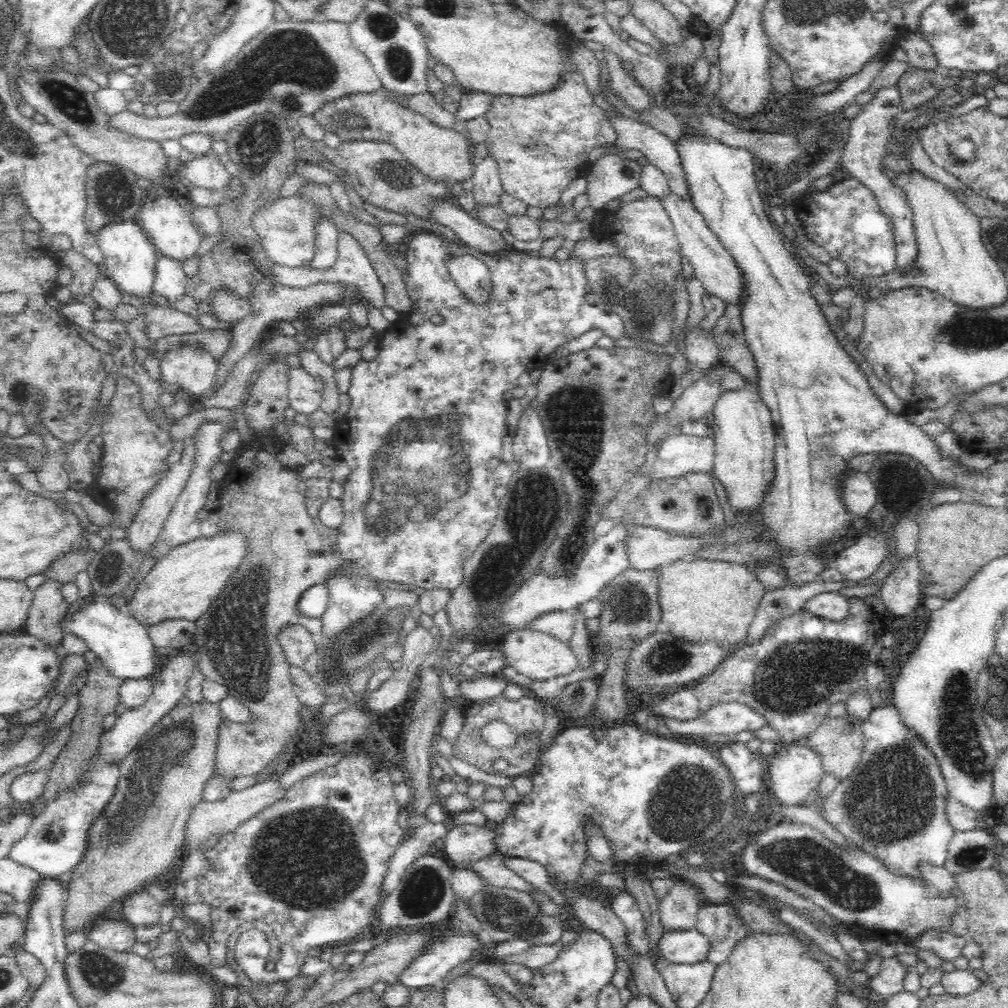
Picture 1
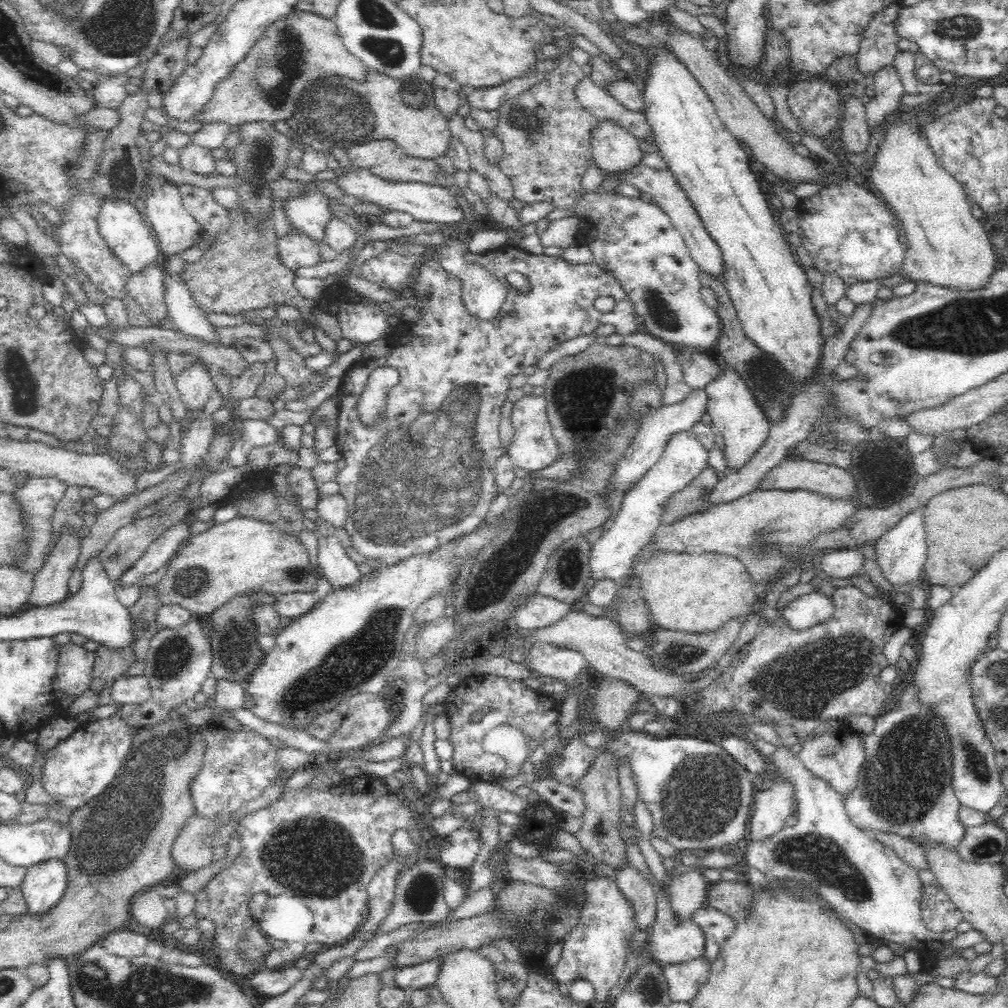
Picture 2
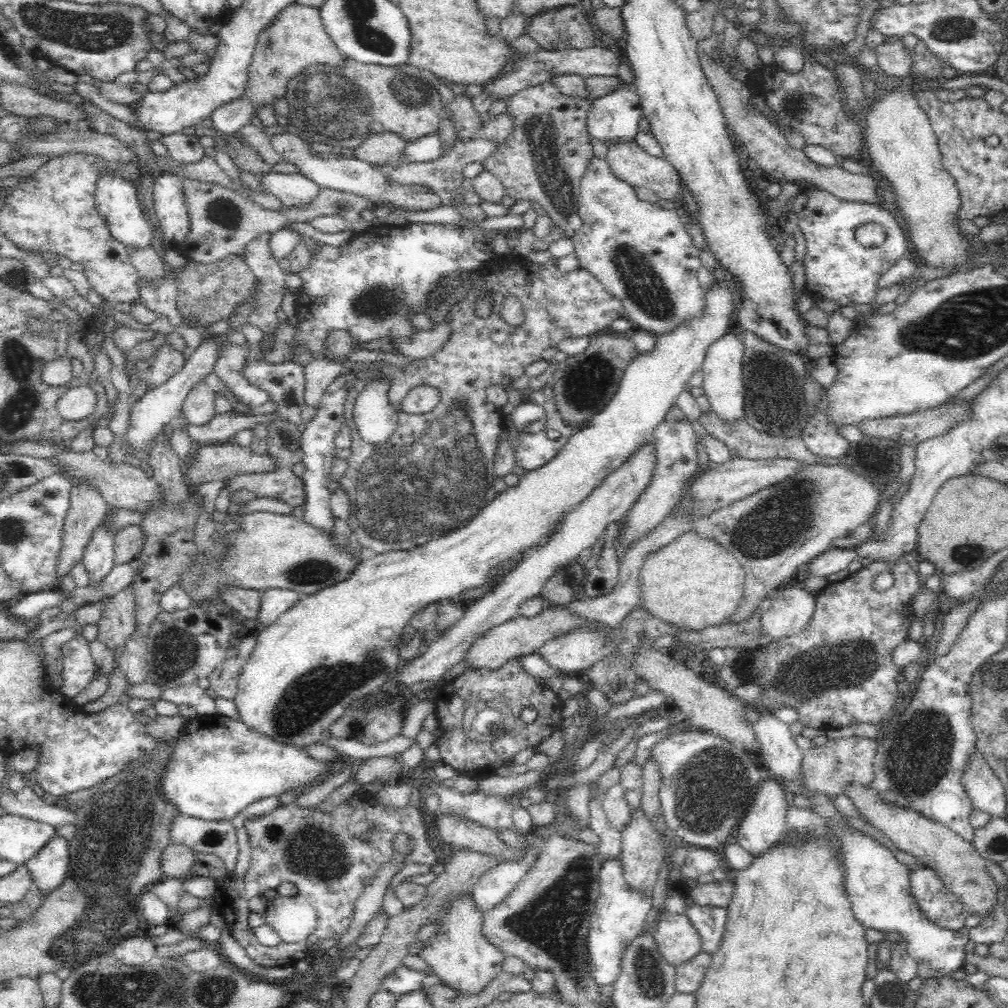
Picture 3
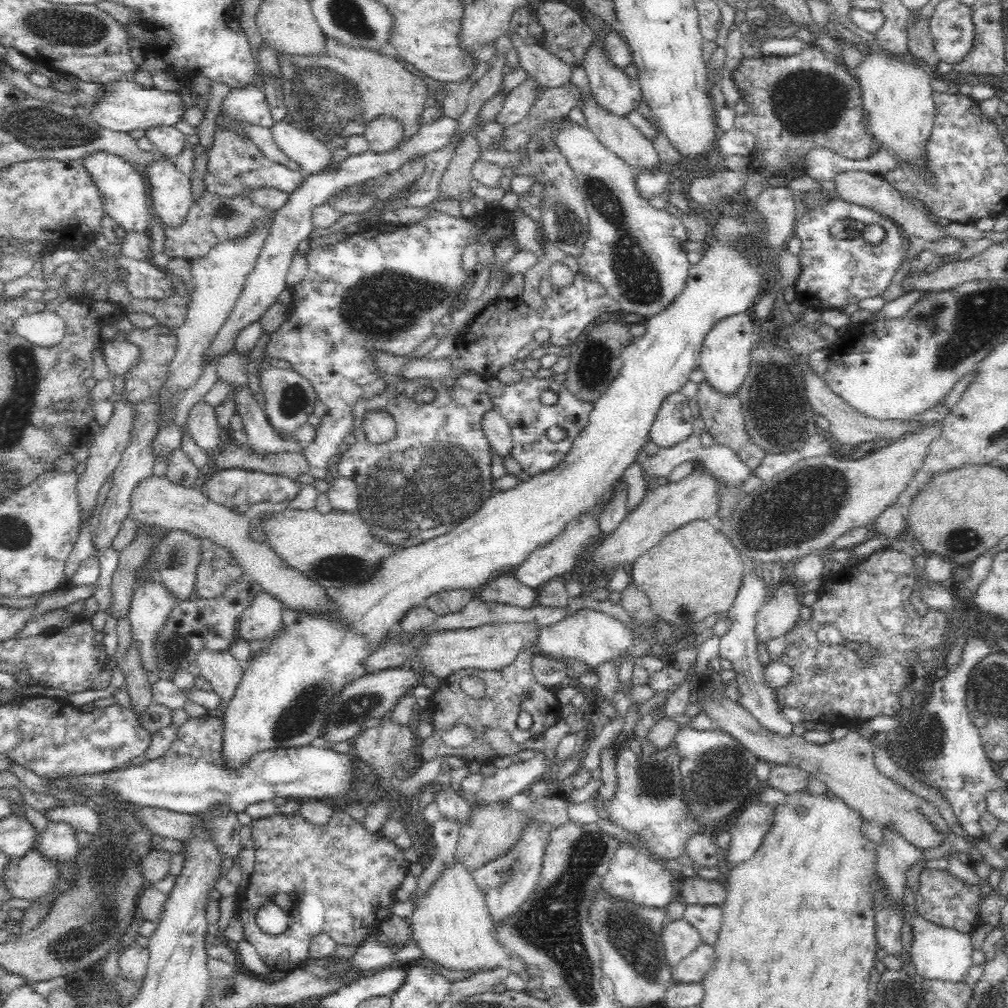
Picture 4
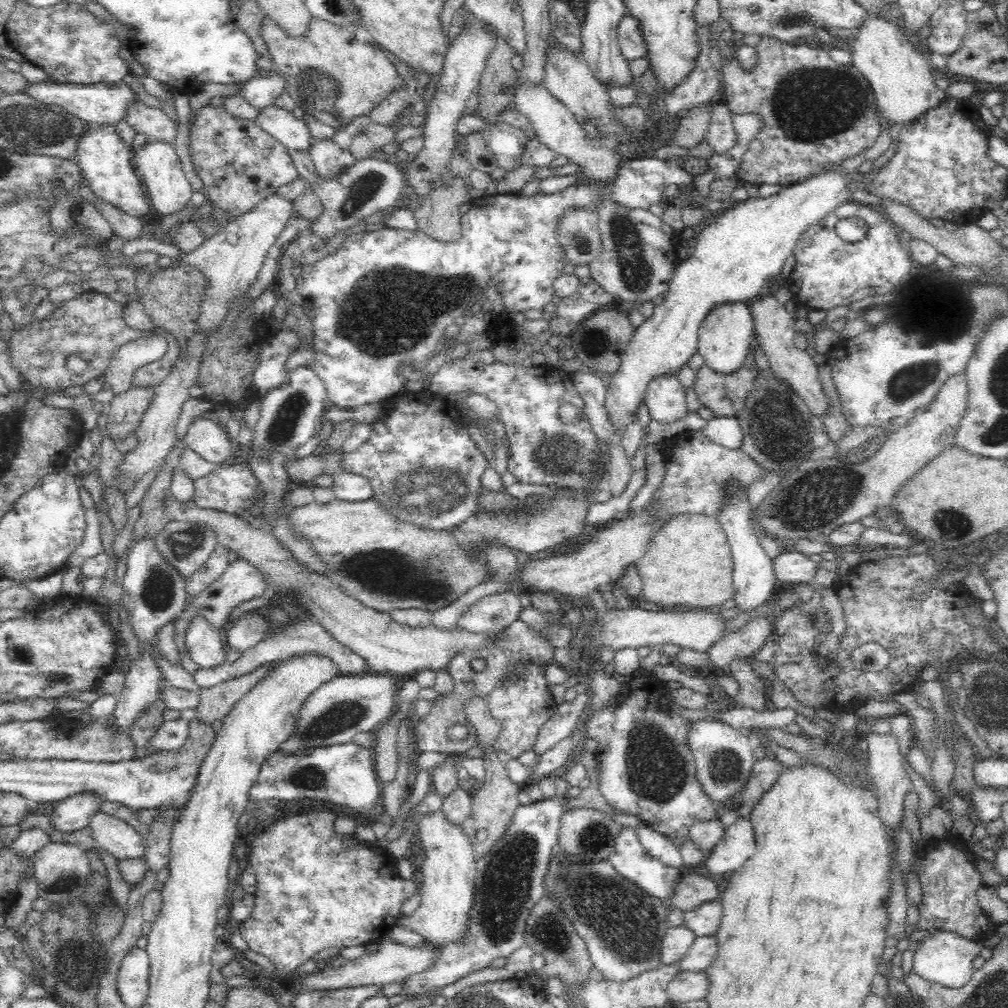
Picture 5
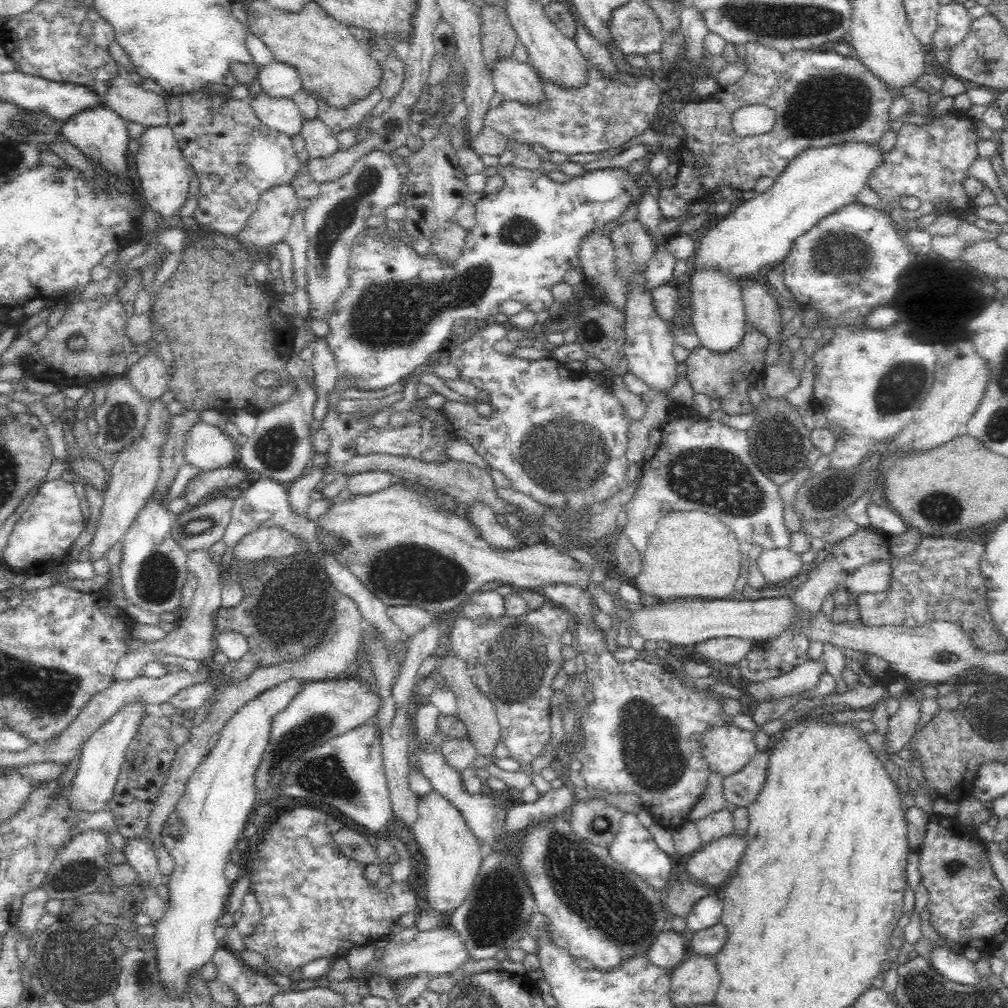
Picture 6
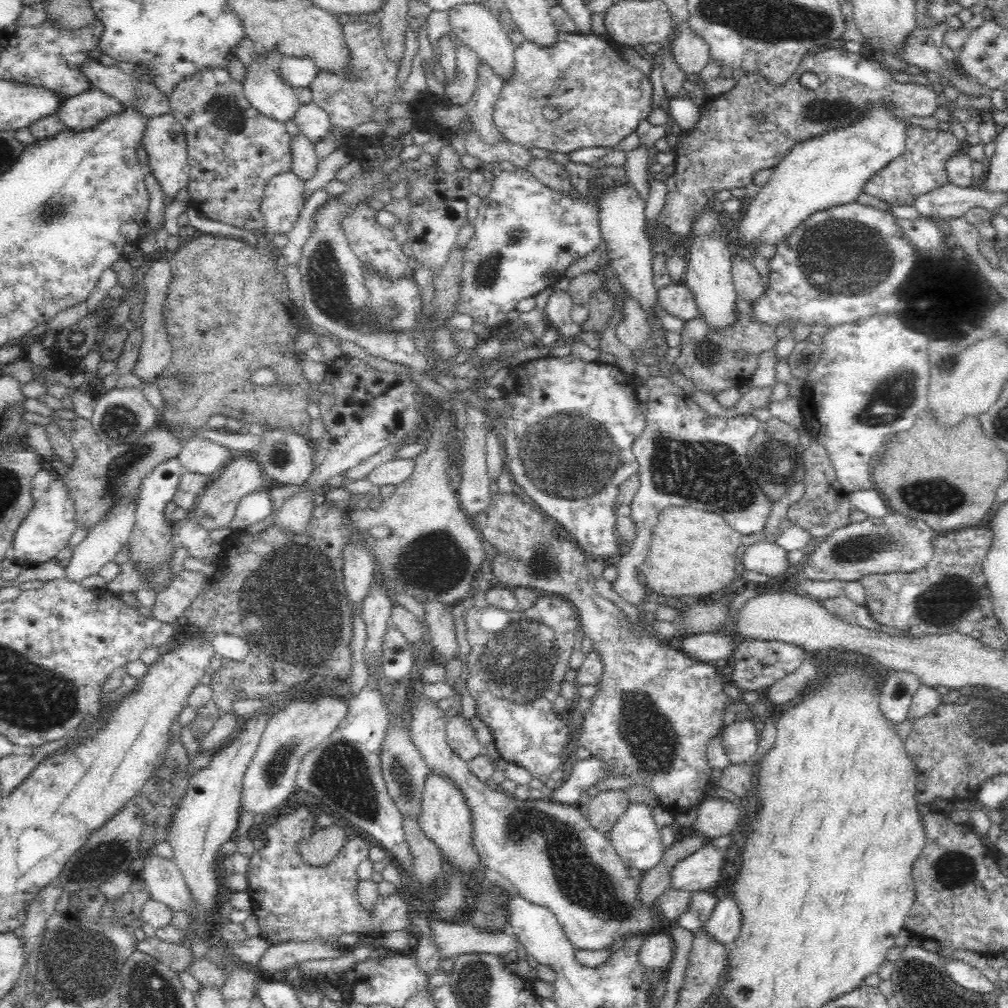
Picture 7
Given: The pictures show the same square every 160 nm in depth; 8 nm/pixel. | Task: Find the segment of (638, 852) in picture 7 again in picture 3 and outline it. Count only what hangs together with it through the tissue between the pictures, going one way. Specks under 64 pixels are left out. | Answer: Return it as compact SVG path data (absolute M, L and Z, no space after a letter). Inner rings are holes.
M610 857L603 863L599 880L600 896L592 914L586 948L592 978L599 986L605 986L605 984L613 984L621 974L620 960L622 960L622 950L628 949L626 944L645 928L645 921L653 907L653 890L644 893L631 888L624 879L620 857Z

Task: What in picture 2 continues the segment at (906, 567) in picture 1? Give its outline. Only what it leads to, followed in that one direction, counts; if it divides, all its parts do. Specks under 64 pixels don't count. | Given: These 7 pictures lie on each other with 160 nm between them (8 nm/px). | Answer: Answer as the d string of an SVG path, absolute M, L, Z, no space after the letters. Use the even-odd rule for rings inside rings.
M915 511L907 515L898 525L890 528L884 536L874 542L877 563L891 586L908 586L923 578L927 554L923 516L923 511Z

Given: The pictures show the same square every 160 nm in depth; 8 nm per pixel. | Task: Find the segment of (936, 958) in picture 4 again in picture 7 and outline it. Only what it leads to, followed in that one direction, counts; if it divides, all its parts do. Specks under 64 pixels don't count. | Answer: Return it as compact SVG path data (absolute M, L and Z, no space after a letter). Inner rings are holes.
M953 959L945 963L950 978L961 988L976 994L995 993L996 984L986 979L978 969L968 963Z

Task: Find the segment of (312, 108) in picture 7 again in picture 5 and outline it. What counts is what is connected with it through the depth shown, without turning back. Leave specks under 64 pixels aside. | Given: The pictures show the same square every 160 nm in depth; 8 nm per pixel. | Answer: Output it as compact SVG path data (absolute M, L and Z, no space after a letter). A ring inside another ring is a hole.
M332 138L313 139L309 155L315 164L316 175L320 179L336 179L343 170L356 162L350 151L340 148Z

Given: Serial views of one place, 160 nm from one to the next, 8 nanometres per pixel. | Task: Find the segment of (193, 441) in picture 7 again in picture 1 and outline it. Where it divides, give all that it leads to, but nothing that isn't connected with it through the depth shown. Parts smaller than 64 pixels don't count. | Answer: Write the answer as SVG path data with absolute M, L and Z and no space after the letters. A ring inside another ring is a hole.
M182 345L164 353L159 373L154 380L178 385L192 396L206 395L214 388L218 373L218 360L212 353L197 345Z

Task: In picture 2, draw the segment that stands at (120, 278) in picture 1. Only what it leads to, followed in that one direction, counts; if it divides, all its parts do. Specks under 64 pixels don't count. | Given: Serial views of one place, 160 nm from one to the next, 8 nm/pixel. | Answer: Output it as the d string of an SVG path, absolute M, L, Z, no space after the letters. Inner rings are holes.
M106 200L101 203L97 216L97 229L111 253L129 272L130 278L146 272L152 264L157 262L161 254L158 242L144 217L131 204L123 200Z

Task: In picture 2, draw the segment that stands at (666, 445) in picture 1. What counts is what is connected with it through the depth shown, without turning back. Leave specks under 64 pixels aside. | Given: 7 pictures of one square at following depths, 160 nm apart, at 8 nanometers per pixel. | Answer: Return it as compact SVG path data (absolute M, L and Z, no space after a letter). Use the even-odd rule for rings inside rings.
M690 431L677 432L667 442L667 448L664 450L660 460L650 467L632 486L625 492L623 501L621 502L618 514L614 516L612 526L602 533L601 536L592 544L589 558L589 575L594 582L602 582L602 580L611 580L618 582L622 578L632 574L635 570L636 556L640 550L650 540L650 536L654 534L654 530L660 526L660 514L662 514L664 501L673 493L678 492L687 482L696 478L701 474L704 468L709 465L709 450L707 450L700 440Z

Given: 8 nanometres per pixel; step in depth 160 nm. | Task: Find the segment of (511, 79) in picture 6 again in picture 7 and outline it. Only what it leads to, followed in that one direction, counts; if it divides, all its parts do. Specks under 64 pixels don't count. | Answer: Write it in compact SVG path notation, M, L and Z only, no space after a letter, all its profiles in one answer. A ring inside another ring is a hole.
M480 2L470 4L454 4L448 10L451 33L458 38L466 47L477 52L481 62L489 64L500 78L506 80L514 72L514 46L508 33L502 29L500 22L488 8Z

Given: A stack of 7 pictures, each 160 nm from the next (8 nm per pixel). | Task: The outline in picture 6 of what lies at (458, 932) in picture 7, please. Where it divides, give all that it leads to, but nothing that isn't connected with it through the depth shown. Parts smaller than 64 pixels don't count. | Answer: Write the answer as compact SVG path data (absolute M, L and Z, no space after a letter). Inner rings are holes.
M441 925L435 930L419 931L410 943L399 944L394 938L391 938L391 941L383 950L382 961L377 962L375 959L371 961L363 972L363 976L367 976L369 979L377 974L390 978L391 983L396 980L402 981L418 972L426 972L432 978L446 973L455 973L464 962L471 958L464 941L450 926Z

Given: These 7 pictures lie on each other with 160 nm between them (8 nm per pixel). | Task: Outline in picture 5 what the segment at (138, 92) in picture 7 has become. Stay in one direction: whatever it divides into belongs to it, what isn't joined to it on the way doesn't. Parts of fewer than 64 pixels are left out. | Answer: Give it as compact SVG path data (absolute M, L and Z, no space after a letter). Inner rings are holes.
M138 99L128 108L125 120L136 133L145 134L148 140L161 140L174 145L177 128L162 109L148 106Z

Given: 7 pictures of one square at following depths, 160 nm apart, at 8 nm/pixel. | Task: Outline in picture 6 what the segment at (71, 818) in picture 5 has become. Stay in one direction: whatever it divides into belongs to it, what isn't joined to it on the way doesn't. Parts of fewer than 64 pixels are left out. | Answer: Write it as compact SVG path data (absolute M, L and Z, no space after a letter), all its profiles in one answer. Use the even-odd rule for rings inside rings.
M132 703L114 713L85 742L81 752L79 767L69 793L70 806L79 814L90 814L102 810L102 807L112 798L114 786L120 774L120 766L124 762L124 752L137 733L141 718L146 714L146 703Z

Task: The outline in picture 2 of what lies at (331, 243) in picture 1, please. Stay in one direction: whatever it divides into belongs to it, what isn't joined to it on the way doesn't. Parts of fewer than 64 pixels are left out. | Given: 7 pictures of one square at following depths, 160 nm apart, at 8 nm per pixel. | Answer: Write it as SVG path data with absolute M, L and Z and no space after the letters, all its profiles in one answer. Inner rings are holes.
M312 192L308 196L298 196L284 202L284 210L289 222L305 232L316 244L324 244L326 230L332 216L332 210L326 195Z

